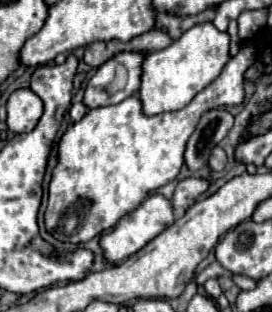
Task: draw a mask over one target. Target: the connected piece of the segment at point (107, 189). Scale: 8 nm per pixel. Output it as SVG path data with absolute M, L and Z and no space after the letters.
M242 43L240 53L224 65L222 73L180 111L146 117L146 115L142 115L142 105L140 105L138 97L132 95L118 105L92 109L80 121L70 125L58 143L58 163L52 171L52 179L48 185L48 207L44 213L46 231L54 235L54 229L56 229L56 235L66 235L66 239L64 239L66 243L74 243L74 245L88 243L102 231L112 229L120 221L120 217L132 213L148 197L148 193L174 181L176 175L180 173L180 167L184 165L182 153L184 153L186 139L194 133L200 117L214 107L242 103L244 73L254 63L254 59L256 59L254 53L256 53L256 49L252 43Z

